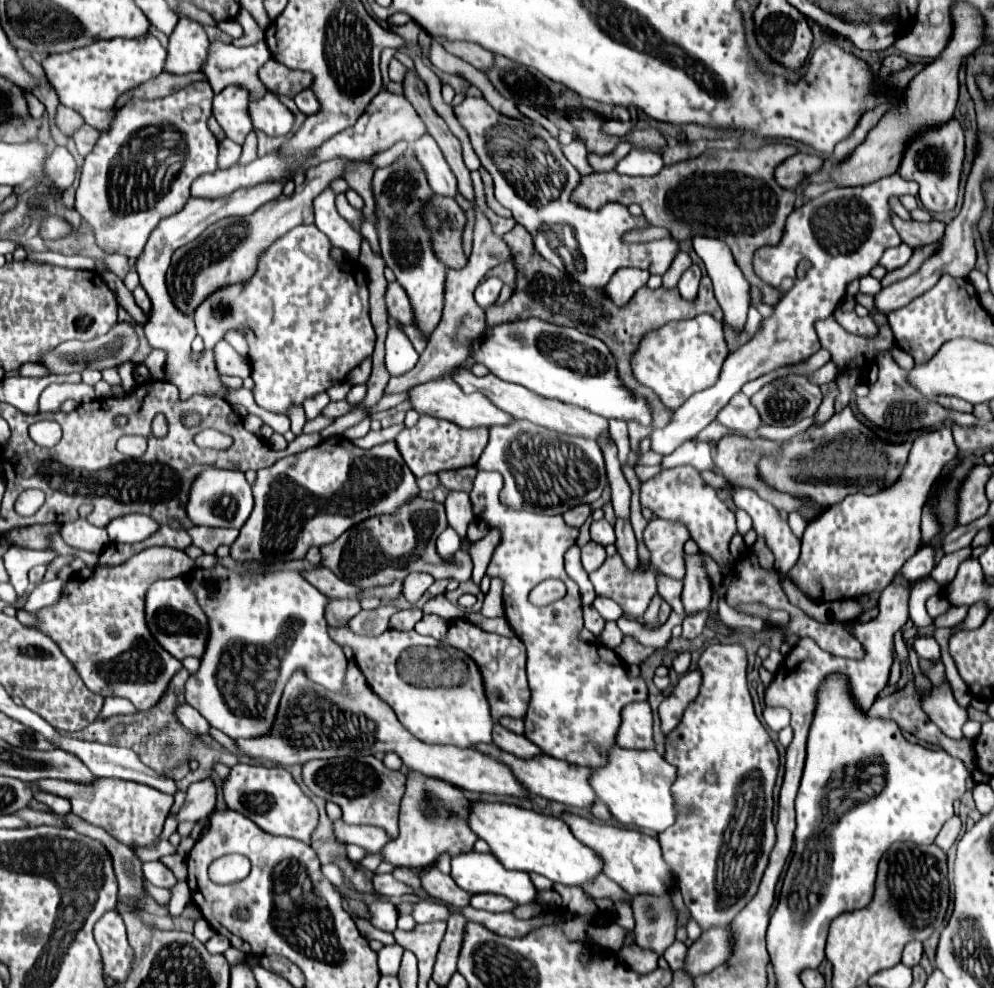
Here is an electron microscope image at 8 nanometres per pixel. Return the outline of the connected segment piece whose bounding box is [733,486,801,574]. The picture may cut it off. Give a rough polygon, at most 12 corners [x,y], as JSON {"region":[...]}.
{"region":[[733,486],[733,502],[767,538],[775,568],[789,572],[801,542],[779,510],[755,490]]}

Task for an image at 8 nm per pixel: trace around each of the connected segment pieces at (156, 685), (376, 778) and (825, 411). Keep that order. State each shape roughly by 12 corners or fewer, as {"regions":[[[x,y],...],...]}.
{"regions":[[[177,548],[83,568],[35,628],[85,686],[149,710],[181,668],[143,596]],[[375,756],[309,760],[303,784],[347,824],[399,834],[405,774]],[[831,390],[819,410],[813,426],[825,424],[833,416],[833,400],[839,392]]]}

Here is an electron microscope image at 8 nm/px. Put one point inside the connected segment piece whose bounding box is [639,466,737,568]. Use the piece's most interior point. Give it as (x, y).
(681, 494)

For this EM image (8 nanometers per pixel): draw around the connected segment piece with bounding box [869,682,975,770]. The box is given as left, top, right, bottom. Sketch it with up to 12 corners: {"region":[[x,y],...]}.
{"region":[[913,682],[877,698],[871,716],[947,750],[973,770],[971,740],[951,740],[923,714]]}

